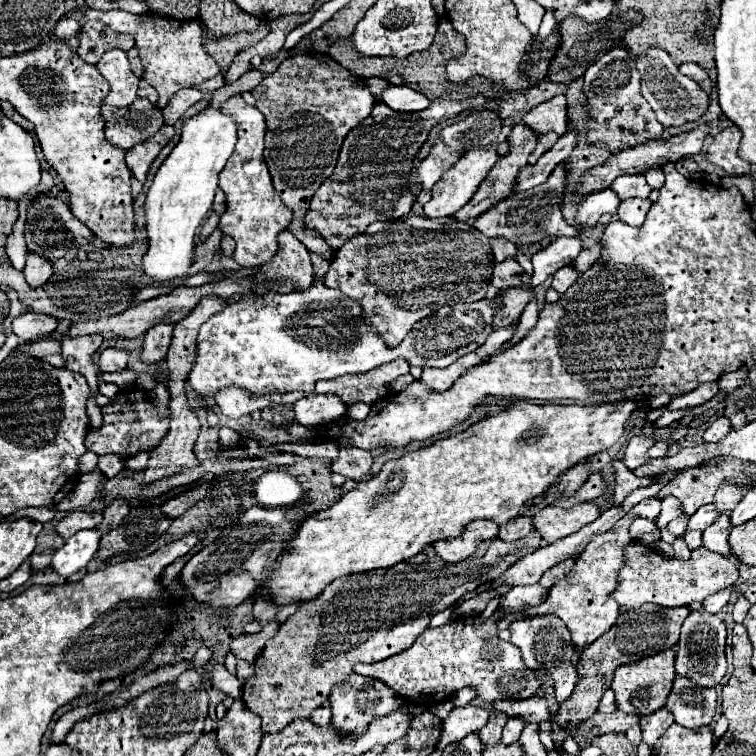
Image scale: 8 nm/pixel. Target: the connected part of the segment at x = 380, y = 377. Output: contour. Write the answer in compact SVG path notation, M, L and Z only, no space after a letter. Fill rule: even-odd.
M394 360L392 364L382 364L364 376L340 376L334 380L320 380L316 384L318 394L336 394L346 406L356 402L374 404L388 394L388 382L408 374L410 366L404 360Z

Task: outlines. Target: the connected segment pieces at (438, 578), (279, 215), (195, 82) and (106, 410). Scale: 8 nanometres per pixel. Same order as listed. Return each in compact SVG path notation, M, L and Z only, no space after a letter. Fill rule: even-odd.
M534 530L528 536L516 542L504 542L500 538L492 540L488 552L482 558L472 558L468 562L458 564L412 564L400 562L386 570L364 572L344 576L344 580L334 580L314 602L302 604L278 630L274 638L270 638L262 650L262 654L254 662L254 674L244 684L242 700L248 708L262 718L262 732L272 734L286 728L294 718L310 718L310 712L322 706L334 684L346 680L352 674L356 662L380 662L402 650L410 648L414 640L428 628L430 618L446 608L452 608L466 592L472 592L484 584L498 580L514 562L532 554L544 546L542 536Z
M240 94L228 98L222 108L238 122L238 144L228 164L224 166L224 172L220 172L220 188L226 194L226 212L222 214L220 228L224 234L236 240L234 260L242 268L264 266L278 252L276 236L288 228L292 220L292 210L282 202L280 196L276 196L270 172L262 156L266 134L266 122L262 112L254 106L248 106Z
M86 10L84 12L86 20L100 20L108 24L114 32L130 32L136 40L136 48L144 64L144 74L142 78L156 88L158 92L158 102L156 106L162 110L168 100L172 98L174 92L180 88L190 88L190 86L200 86L204 80L220 74L220 66L214 62L210 54L204 52L202 46L202 26L198 20L176 20L160 14L128 14L124 10Z
M130 384L120 388L116 398L112 398L104 408L102 408L102 426L98 430L88 430L86 434L86 448L96 452L98 456L104 454L118 454L120 458L130 458L140 452L152 452L156 446L160 446L162 438L168 432L168 416L170 408L168 406L154 406L152 396L148 390L140 388L138 384Z

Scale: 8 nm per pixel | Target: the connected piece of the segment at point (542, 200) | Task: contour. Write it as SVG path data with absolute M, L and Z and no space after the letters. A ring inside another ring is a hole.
M558 164L558 168L548 176L548 180L544 184L524 190L524 192L516 192L508 200L504 200L504 204L496 204L496 208L490 208L488 212L484 212L484 216L478 216L474 220L474 228L480 230L488 238L504 236L506 240L510 240L514 244L524 244L524 246L532 244L532 242L540 242L542 238L548 238L548 236L558 238L558 236L580 234L574 226L566 224L566 220L562 218L564 178L566 178L564 164Z

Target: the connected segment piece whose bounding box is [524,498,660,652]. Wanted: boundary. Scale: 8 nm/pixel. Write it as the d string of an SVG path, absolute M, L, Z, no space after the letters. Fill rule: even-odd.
M646 498L640 504L636 504L624 518L616 522L616 526L604 534L598 534L582 552L582 556L576 560L574 568L570 570L570 578L560 580L554 584L548 592L548 598L540 606L524 606L524 611L529 611L529 616L542 616L556 614L570 630L572 646L576 652L584 650L588 646L588 640L596 640L602 636L618 618L618 604L610 598L610 594L618 586L618 572L624 566L624 546L630 544L628 528L632 520L636 518L648 518L656 520L660 514L660 502L656 498Z

